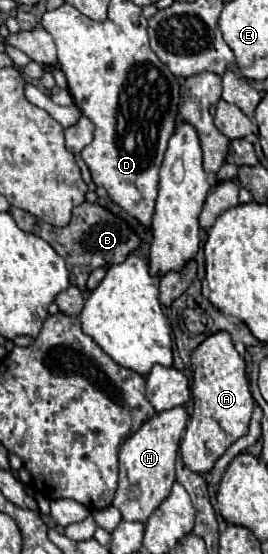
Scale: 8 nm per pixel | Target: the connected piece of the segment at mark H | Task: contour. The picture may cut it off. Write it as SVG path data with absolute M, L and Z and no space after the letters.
M174 407L156 413L152 419L142 423L142 427L122 445L120 449L120 479L112 505L122 513L124 521L146 521L154 509L170 495L174 477L174 463L178 455L180 435L186 427L188 413L184 407Z

